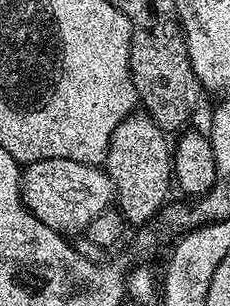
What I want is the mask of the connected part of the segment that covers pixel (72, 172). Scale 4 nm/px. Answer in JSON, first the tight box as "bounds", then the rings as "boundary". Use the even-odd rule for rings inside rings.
{"bounds":[21,158,115,236],"boundary":[[[62,158],[28,163],[21,172],[21,198],[25,207],[47,228],[66,236],[88,231],[91,220],[115,202],[113,182],[100,165]]]}

